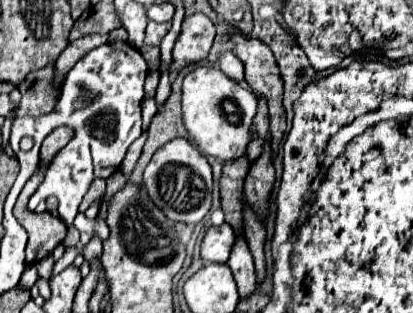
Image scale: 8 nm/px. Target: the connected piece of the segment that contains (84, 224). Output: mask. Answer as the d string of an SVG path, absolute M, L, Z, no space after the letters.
M78 213L74 219L74 227L80 231L80 243L86 245L92 237L99 237L105 240L110 232L106 230L105 221L98 216L95 219L88 219L84 213Z

